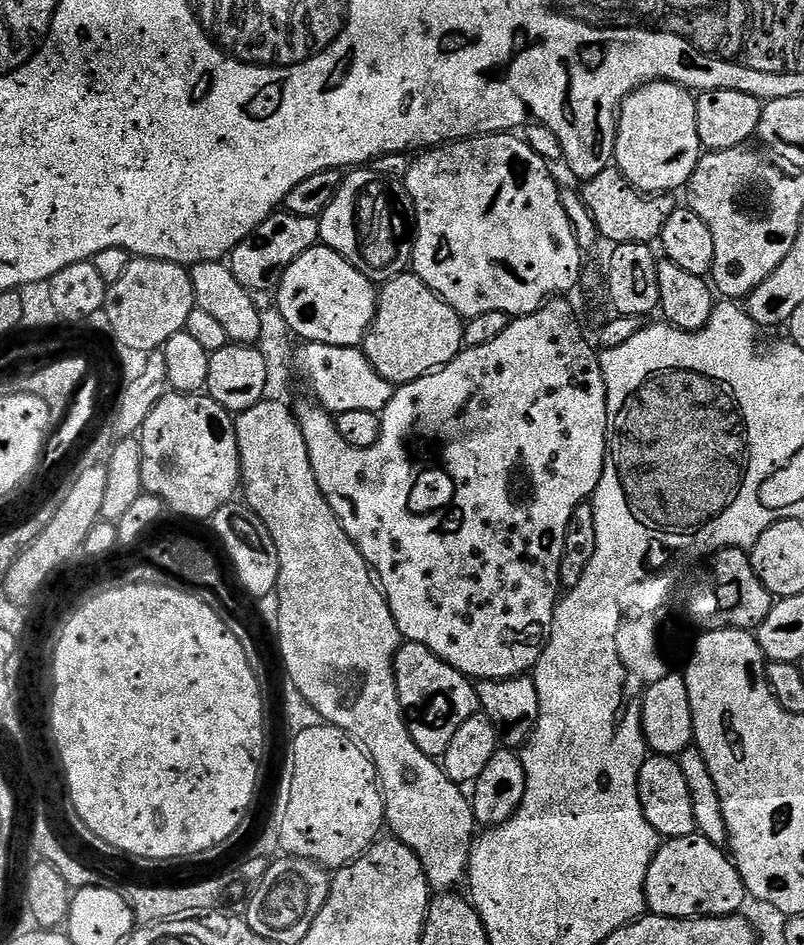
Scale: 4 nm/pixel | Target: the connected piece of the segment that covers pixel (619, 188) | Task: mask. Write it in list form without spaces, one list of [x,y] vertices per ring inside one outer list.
[[[609,166],[594,179],[583,185],[582,195],[585,206],[596,223],[597,233],[613,245],[647,244],[659,241],[662,226],[666,226],[666,218],[678,206],[678,200],[672,194],[645,194],[639,192],[628,183],[628,179],[620,173],[620,169]]]

